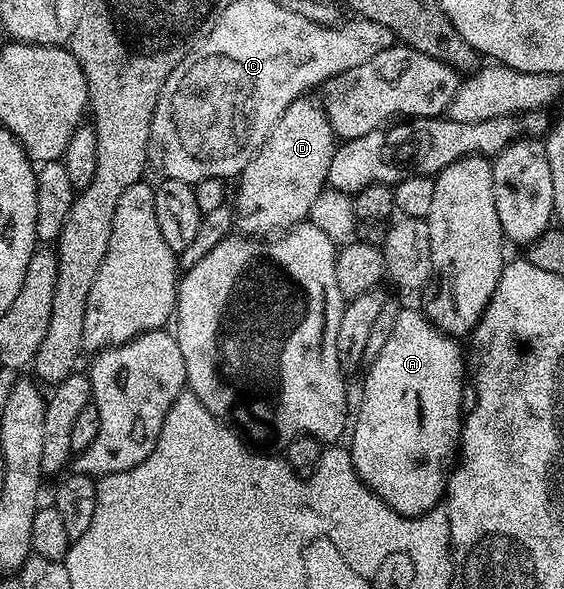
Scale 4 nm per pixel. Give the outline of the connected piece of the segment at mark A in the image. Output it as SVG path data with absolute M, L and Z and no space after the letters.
M404 307L397 318L397 326L393 326L393 334L389 334L389 342L385 342L381 354L370 361L367 377L363 380L363 397L359 400L359 413L354 413L353 427L349 432L351 444L349 451L351 461L357 470L359 477L370 486L371 491L376 492L384 502L391 507L394 512L402 516L424 516L430 508L436 507L444 499L447 490L447 481L453 471L453 465L457 460L457 449L461 443L461 394L465 383L463 377L463 368L465 372L465 352L459 349L460 341L458 339L446 336L444 332L439 331L434 326L429 326L429 321L422 311Z

